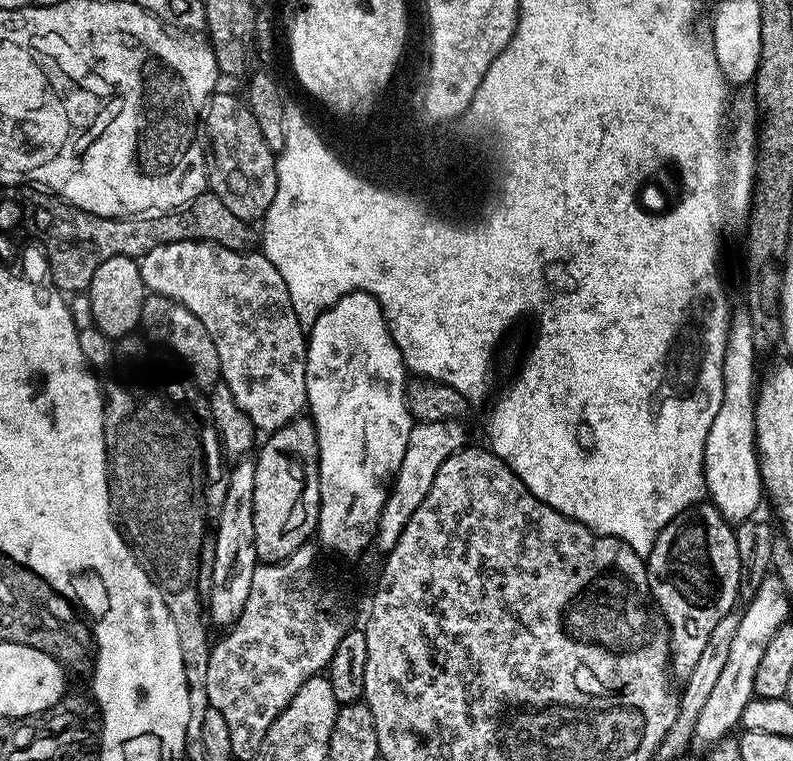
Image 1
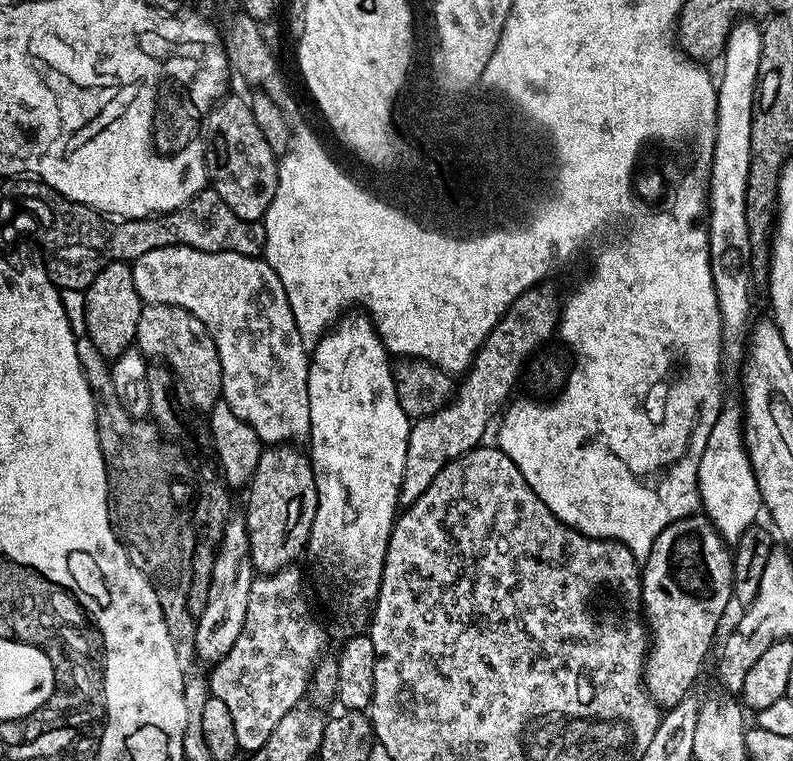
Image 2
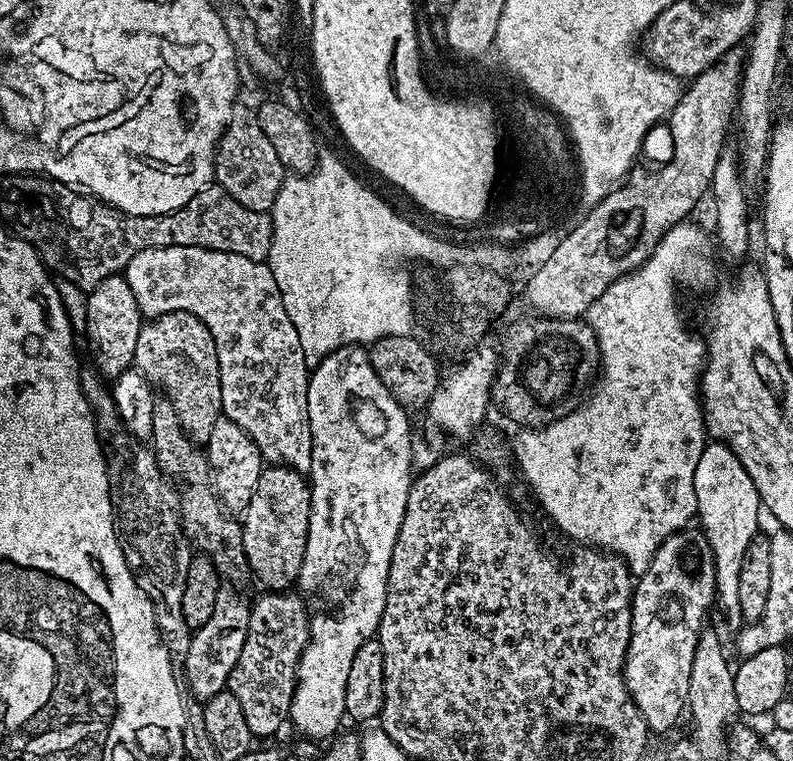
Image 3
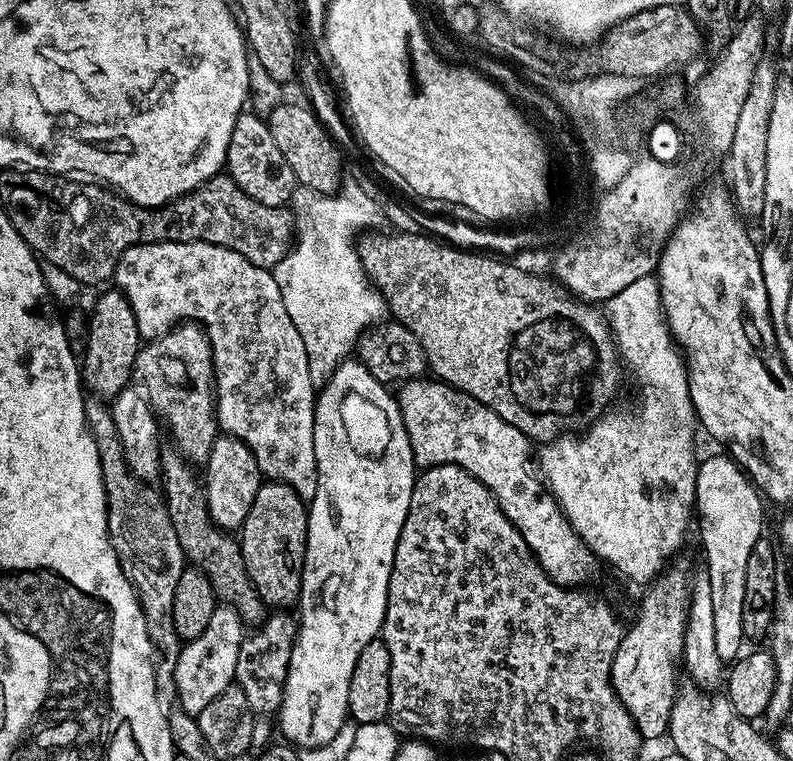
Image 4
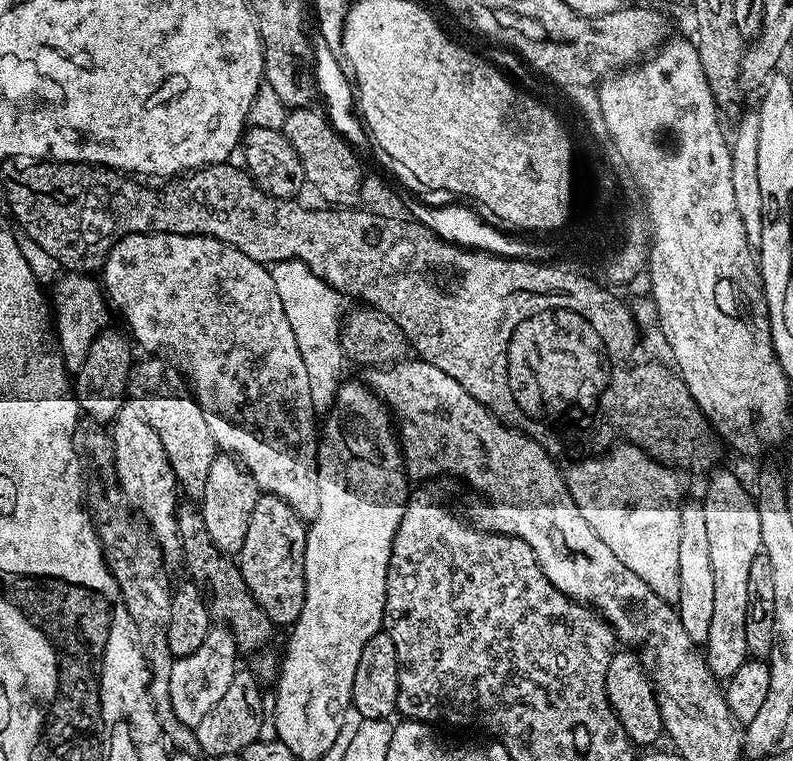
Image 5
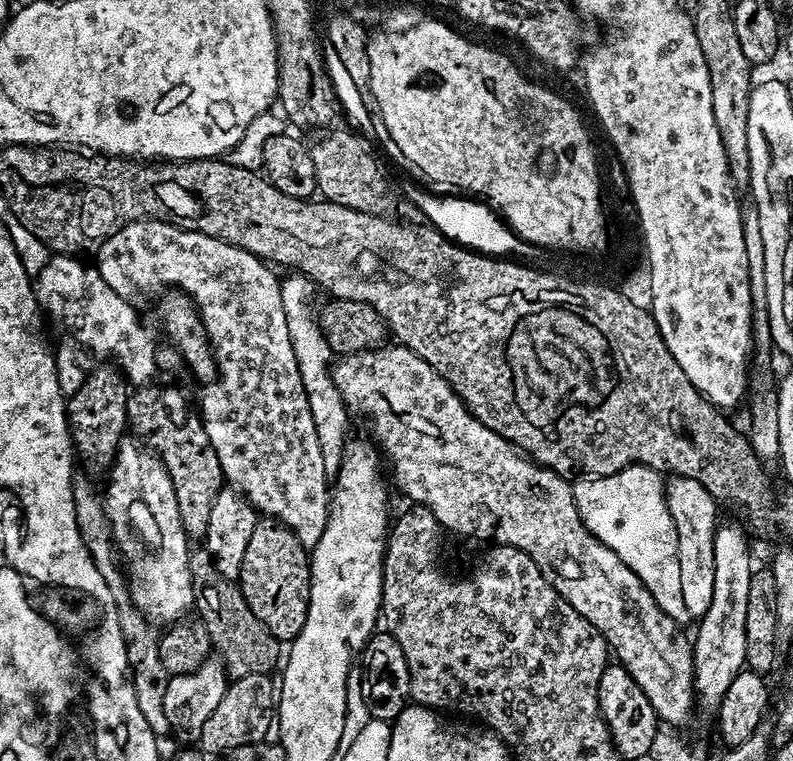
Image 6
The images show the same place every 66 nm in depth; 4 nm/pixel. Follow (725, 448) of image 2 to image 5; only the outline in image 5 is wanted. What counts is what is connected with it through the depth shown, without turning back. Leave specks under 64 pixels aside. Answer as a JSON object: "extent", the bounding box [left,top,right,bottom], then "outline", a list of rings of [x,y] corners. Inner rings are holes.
{"extent":[702,471,761,678],"outline":[[[713,471],[708,480],[708,493],[702,497],[706,514],[706,535],[710,542],[710,566],[714,570],[714,615],[710,617],[710,634],[702,655],[708,661],[708,668],[718,678],[732,676],[749,660],[746,646],[746,582],[750,582],[750,562],[761,551],[759,516],[753,493],[740,485],[732,472]]]}

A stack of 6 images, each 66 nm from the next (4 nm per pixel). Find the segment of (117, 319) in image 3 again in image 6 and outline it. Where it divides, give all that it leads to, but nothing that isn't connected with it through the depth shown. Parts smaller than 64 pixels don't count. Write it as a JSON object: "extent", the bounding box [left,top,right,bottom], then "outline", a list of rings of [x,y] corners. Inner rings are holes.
{"extent":[66,366,130,469],"outline":[[[97,366],[78,386],[74,395],[67,397],[66,411],[75,451],[88,464],[107,469],[116,459],[116,451],[126,436],[130,384],[115,366]]]}

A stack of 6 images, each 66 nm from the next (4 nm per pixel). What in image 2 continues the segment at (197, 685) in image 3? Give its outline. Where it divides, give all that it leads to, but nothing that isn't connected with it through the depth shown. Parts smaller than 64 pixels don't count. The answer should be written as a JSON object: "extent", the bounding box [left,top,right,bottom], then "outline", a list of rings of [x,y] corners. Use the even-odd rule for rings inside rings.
{"extent":[196,514,254,666],"outline":[[[236,514],[224,525],[224,533],[218,541],[218,551],[214,562],[214,574],[210,574],[210,594],[206,598],[206,610],[196,621],[196,658],[197,661],[215,666],[219,660],[226,658],[230,646],[238,642],[238,634],[242,634],[242,622],[246,622],[246,602],[250,594],[250,586],[254,579],[254,569],[250,558],[250,538],[248,525],[243,515]]]}

